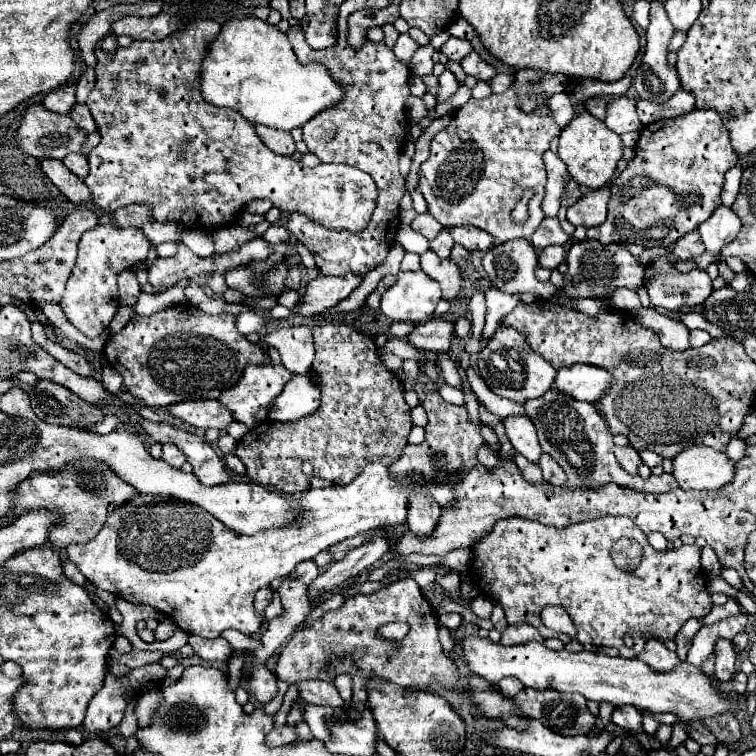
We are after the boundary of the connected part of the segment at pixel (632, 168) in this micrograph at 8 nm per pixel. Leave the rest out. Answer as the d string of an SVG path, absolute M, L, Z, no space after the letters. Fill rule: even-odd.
M692 110L690 114L658 120L640 132L640 140L636 146L634 158L628 162L626 170L610 182L610 202L608 202L608 218L600 226L592 226L588 230L588 238L596 238L602 244L642 244L648 248L662 246L670 248L676 240L696 230L704 220L712 216L712 212L722 204L720 192L724 184L724 174L738 164L738 156L732 150L728 130L722 126L718 112L714 110Z

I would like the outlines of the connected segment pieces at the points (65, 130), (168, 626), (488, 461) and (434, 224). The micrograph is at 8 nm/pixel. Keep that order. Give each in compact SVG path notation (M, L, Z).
M32 104L26 110L24 118L22 118L22 124L20 124L18 132L16 132L16 138L18 138L20 146L22 146L22 150L28 152L30 156L38 158L38 160L44 160L44 158L62 160L70 152L80 152L86 138L88 138L88 134L82 128L78 128L70 116L50 112L42 104Z
M170 620L160 622L160 624L158 624L158 628L156 628L156 640L166 640L166 638L170 638L176 630L178 630L178 628L176 628L176 624L172 624Z
M482 444L482 448L478 450L478 456L476 456L476 458L478 458L478 462L484 464L486 468L494 468L494 466L500 462L498 456L494 454L494 450L492 450L488 444Z
M422 214L422 216L416 216L414 220L412 220L412 224L410 224L416 232L420 232L426 240L432 240L432 238L436 238L438 234L440 234L440 230L442 230L442 224L438 222L438 220L434 220L430 214Z

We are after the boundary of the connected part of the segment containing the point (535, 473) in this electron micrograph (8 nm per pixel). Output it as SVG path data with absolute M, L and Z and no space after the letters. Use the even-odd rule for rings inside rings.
M514 452L514 462L518 464L518 468L522 470L522 476L528 480L528 482L534 482L534 484L542 484L542 472L540 472L540 466L538 464L532 464L530 460L526 460L524 456L520 456L520 452Z

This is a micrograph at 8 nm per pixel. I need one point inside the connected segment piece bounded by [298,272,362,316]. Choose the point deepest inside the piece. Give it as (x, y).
(323, 292)

